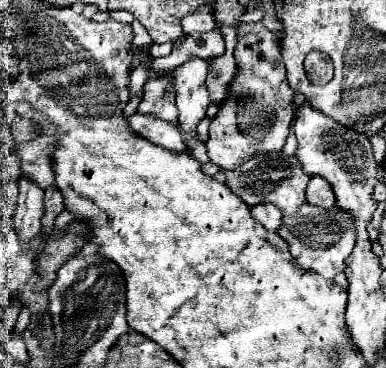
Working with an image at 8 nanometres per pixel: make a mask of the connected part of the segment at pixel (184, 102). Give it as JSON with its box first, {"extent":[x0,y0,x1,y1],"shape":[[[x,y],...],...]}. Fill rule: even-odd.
{"extent":[171,56,209,134],"shape":[[[191,56],[187,62],[171,70],[171,74],[175,76],[179,122],[181,128],[189,134],[195,134],[197,124],[205,116],[209,106],[209,92],[205,86],[207,72],[207,60],[197,56]]]}

